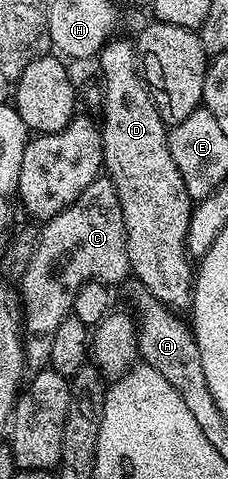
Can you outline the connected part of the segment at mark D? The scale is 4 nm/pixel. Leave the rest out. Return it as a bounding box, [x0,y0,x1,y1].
[99,36,195,312]

